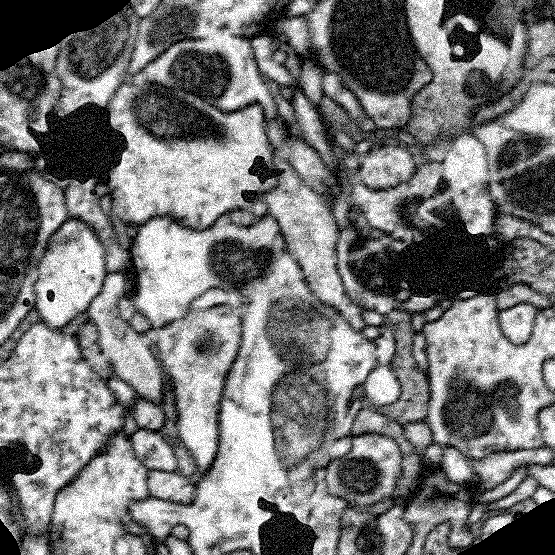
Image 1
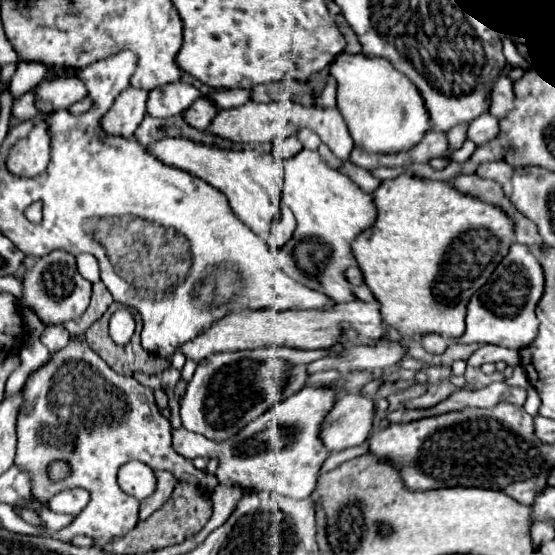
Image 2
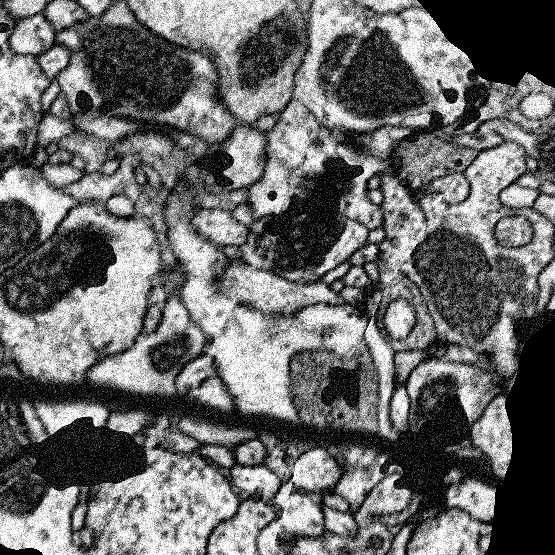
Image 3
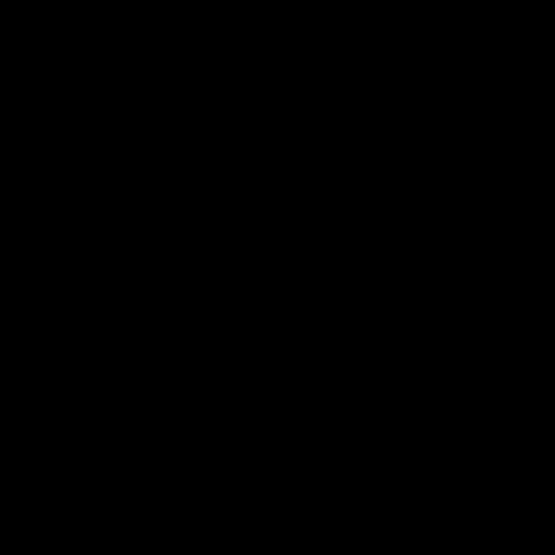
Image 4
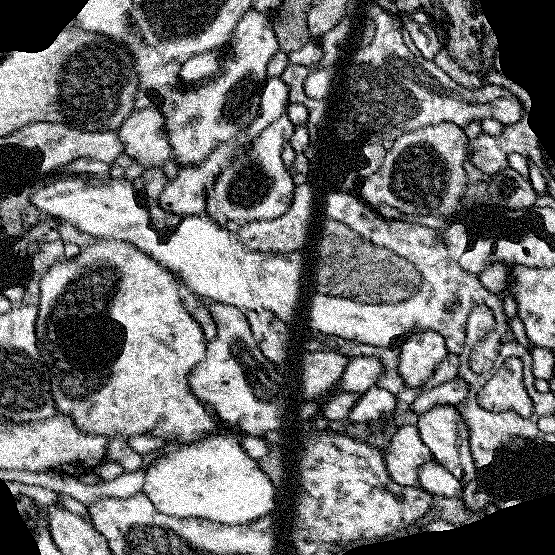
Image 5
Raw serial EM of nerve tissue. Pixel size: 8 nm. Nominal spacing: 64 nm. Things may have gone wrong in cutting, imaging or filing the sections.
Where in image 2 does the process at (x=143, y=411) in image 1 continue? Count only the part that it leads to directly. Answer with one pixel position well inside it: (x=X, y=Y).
(x=198, y=118)

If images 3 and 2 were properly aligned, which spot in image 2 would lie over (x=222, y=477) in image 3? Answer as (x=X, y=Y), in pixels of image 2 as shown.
(x=202, y=81)

